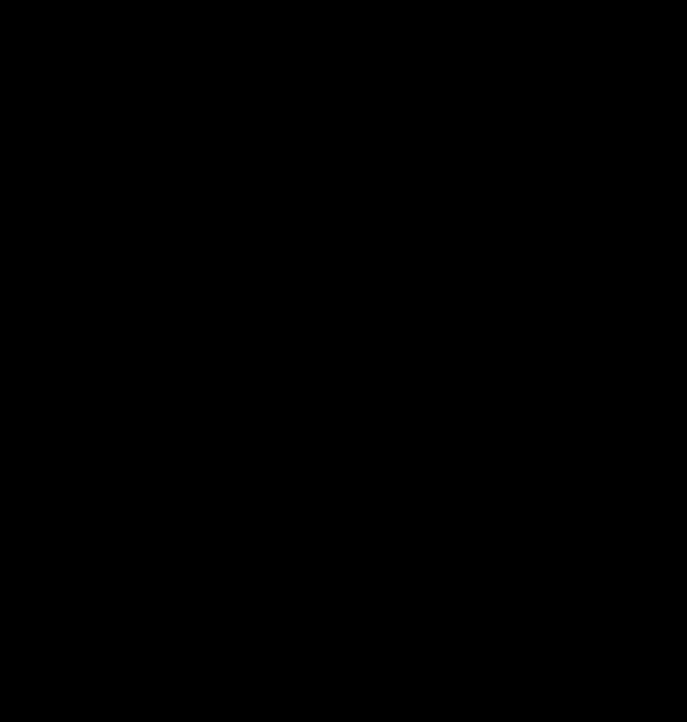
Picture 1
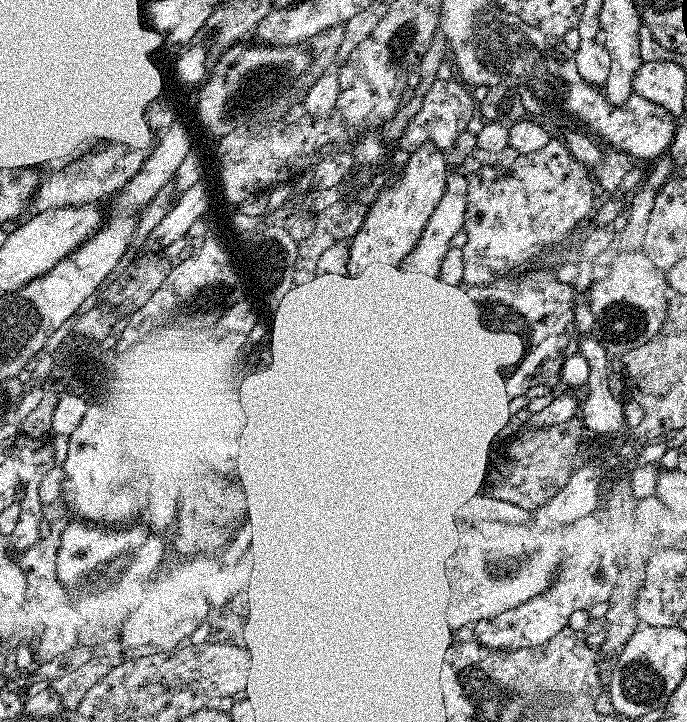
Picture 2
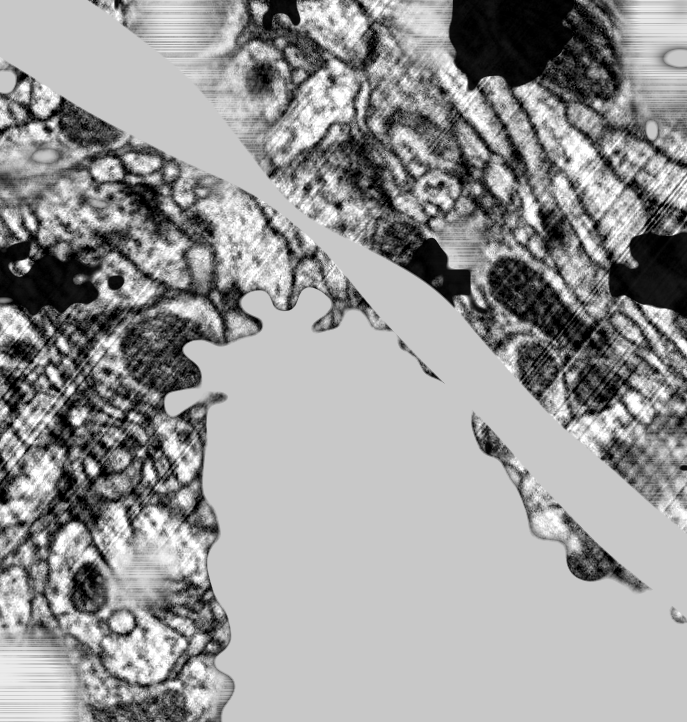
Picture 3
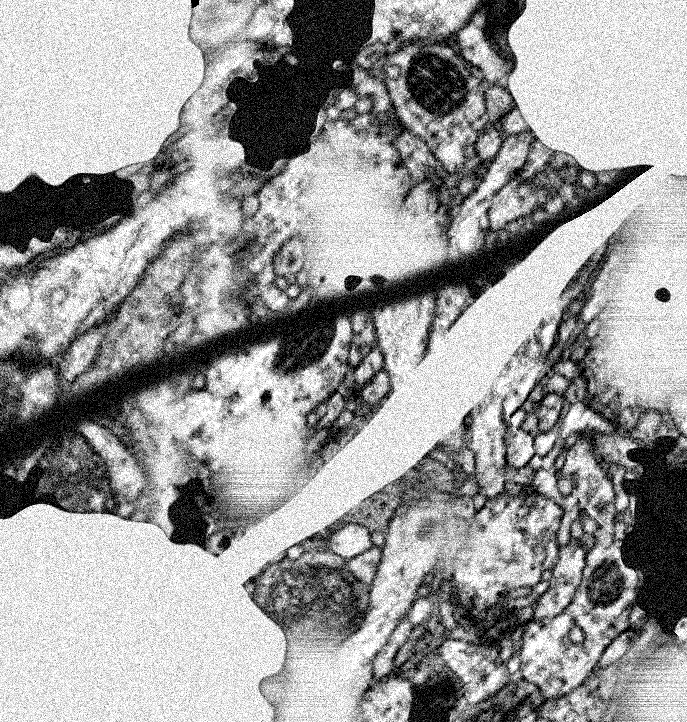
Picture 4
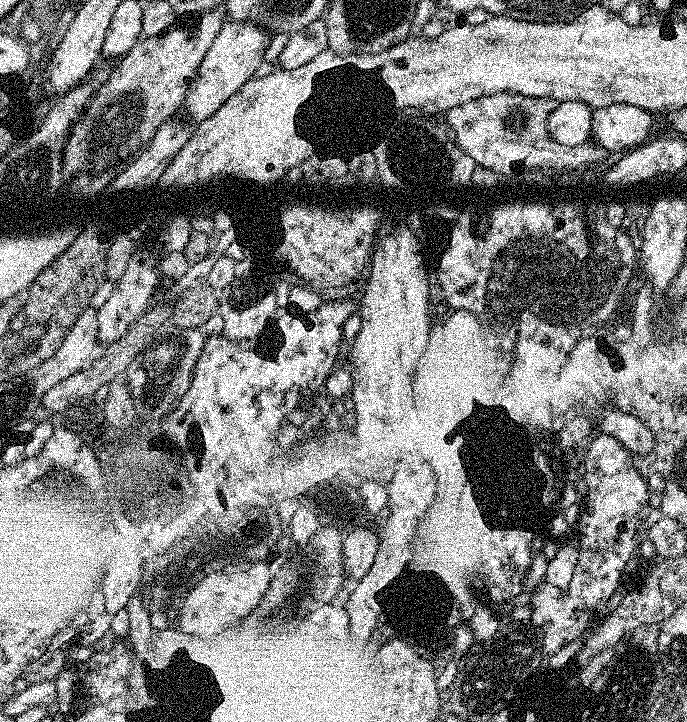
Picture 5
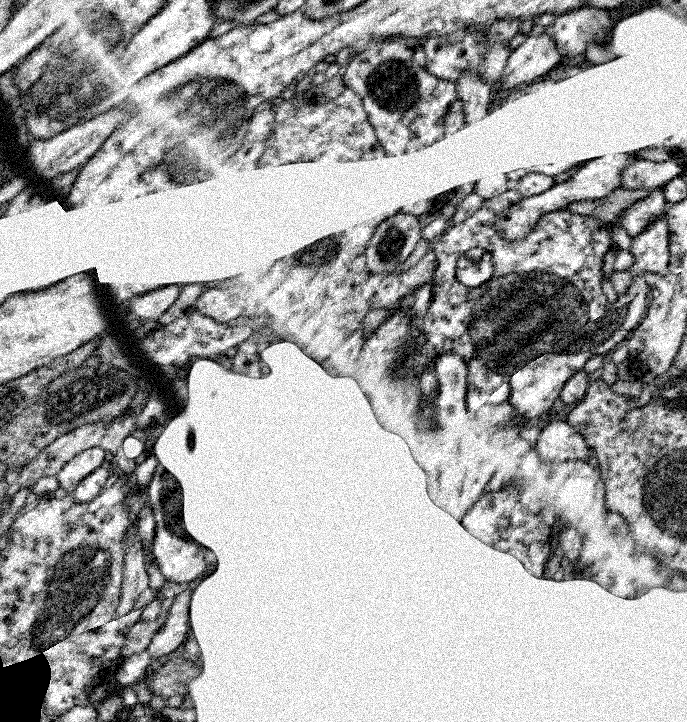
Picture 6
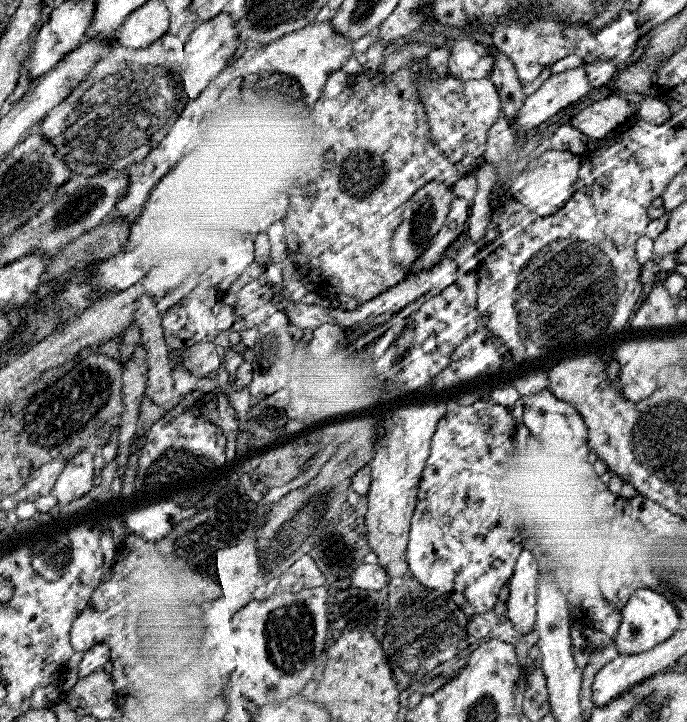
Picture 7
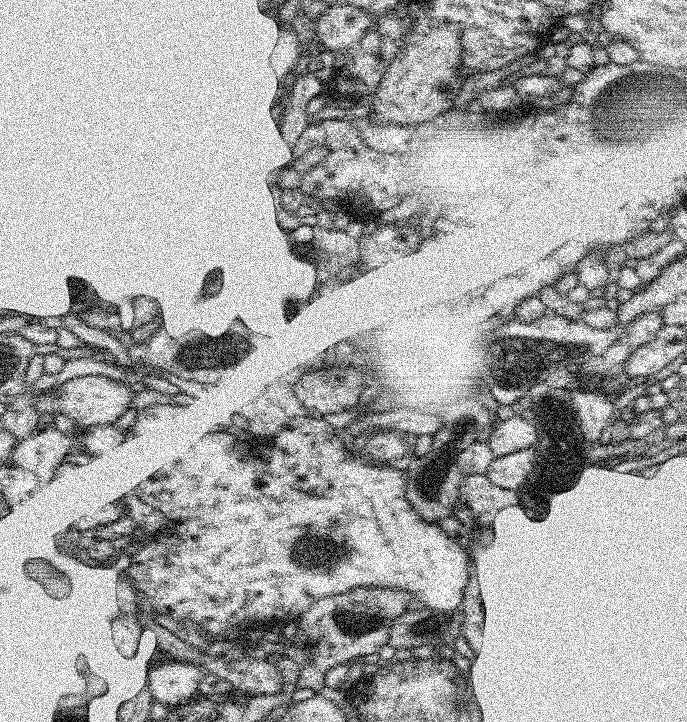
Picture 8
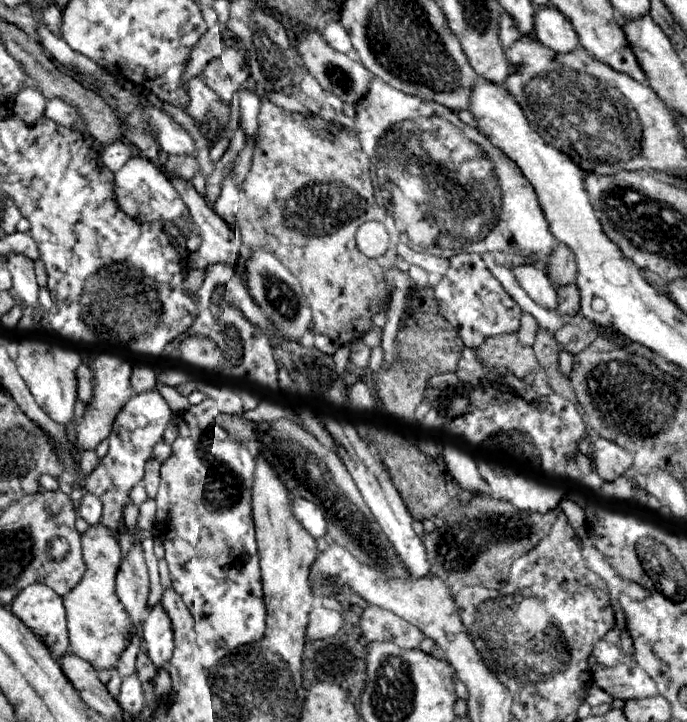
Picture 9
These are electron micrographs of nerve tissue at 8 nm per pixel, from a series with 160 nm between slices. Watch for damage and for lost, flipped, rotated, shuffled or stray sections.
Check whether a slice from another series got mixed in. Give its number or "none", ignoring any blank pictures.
8

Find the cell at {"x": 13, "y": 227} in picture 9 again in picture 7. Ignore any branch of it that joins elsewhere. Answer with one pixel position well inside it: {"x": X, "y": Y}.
{"x": 683, "y": 189}

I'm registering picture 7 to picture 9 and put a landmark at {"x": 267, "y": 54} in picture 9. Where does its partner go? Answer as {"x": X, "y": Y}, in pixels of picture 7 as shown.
{"x": 414, "y": 9}

